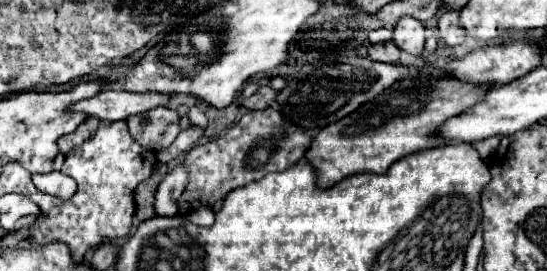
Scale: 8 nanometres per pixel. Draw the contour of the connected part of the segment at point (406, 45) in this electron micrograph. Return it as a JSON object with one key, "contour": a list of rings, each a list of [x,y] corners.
{"contour":[[[402,17],[396,27],[394,27],[394,43],[398,43],[400,49],[412,53],[412,55],[422,55],[424,51],[424,41],[426,41],[426,27],[418,23],[414,17]]]}

